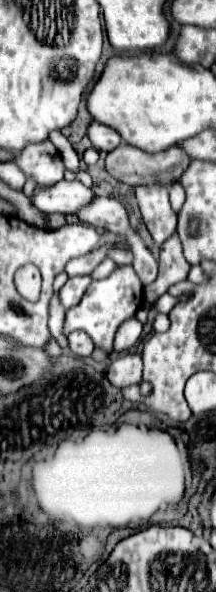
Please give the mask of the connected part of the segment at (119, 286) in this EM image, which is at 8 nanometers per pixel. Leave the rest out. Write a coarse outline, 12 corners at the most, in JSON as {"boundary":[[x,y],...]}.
{"boundary":[[131,265],[93,281],[65,317],[113,353],[117,327],[135,315],[143,287]]}

